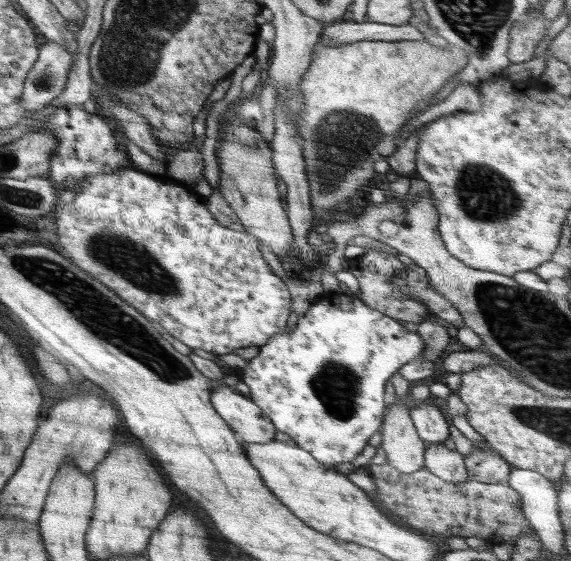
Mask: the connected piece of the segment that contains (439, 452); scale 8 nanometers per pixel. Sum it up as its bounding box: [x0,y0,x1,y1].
[424,443,469,484]

